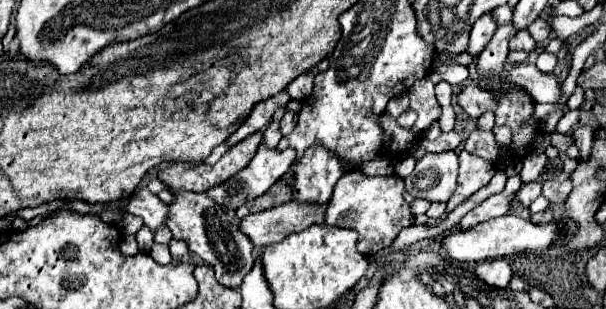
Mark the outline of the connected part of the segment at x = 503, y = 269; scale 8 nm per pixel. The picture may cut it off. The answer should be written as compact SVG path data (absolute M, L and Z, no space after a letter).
M491 259L491 261L483 261L477 265L475 269L477 277L481 281L485 281L487 285L493 285L493 287L499 287L499 289L505 289L511 281L511 267L507 261L503 259Z

